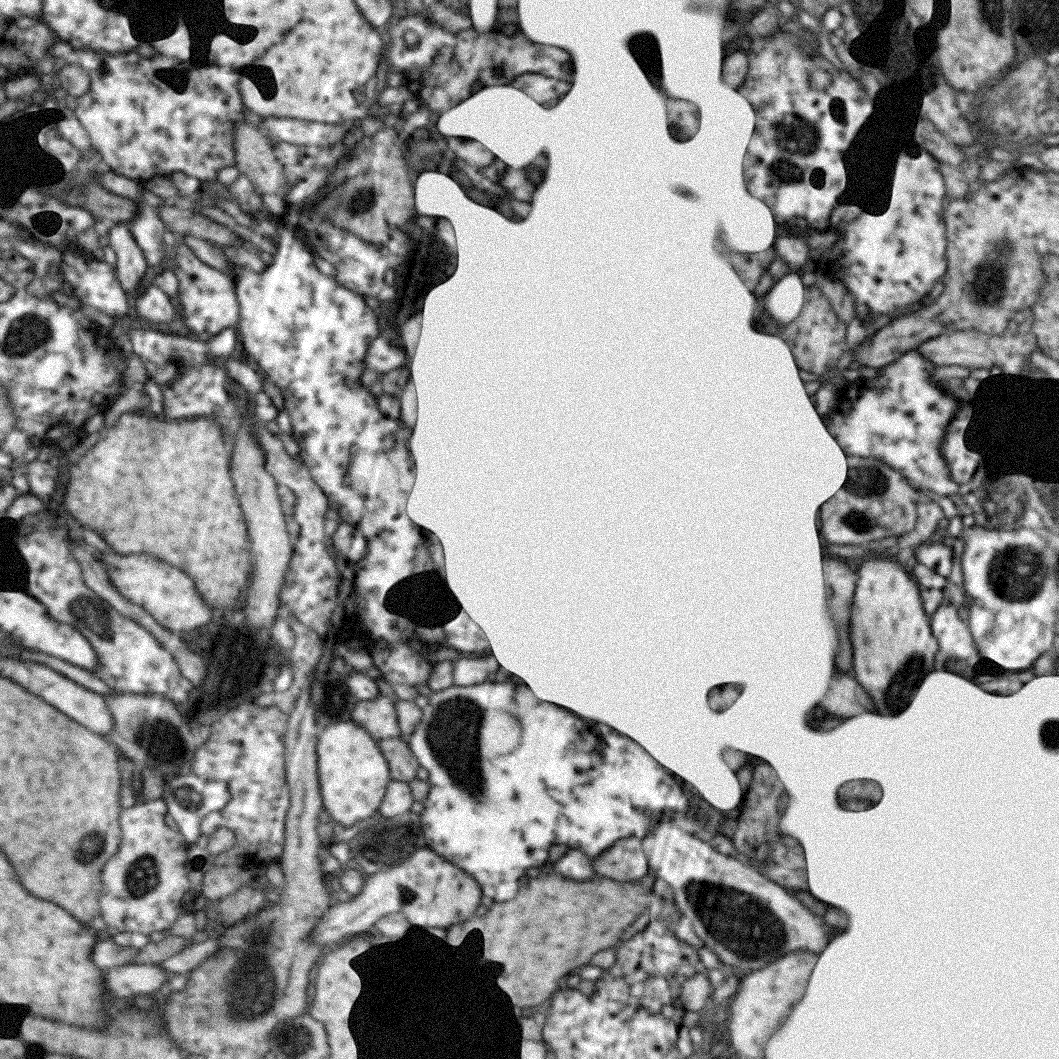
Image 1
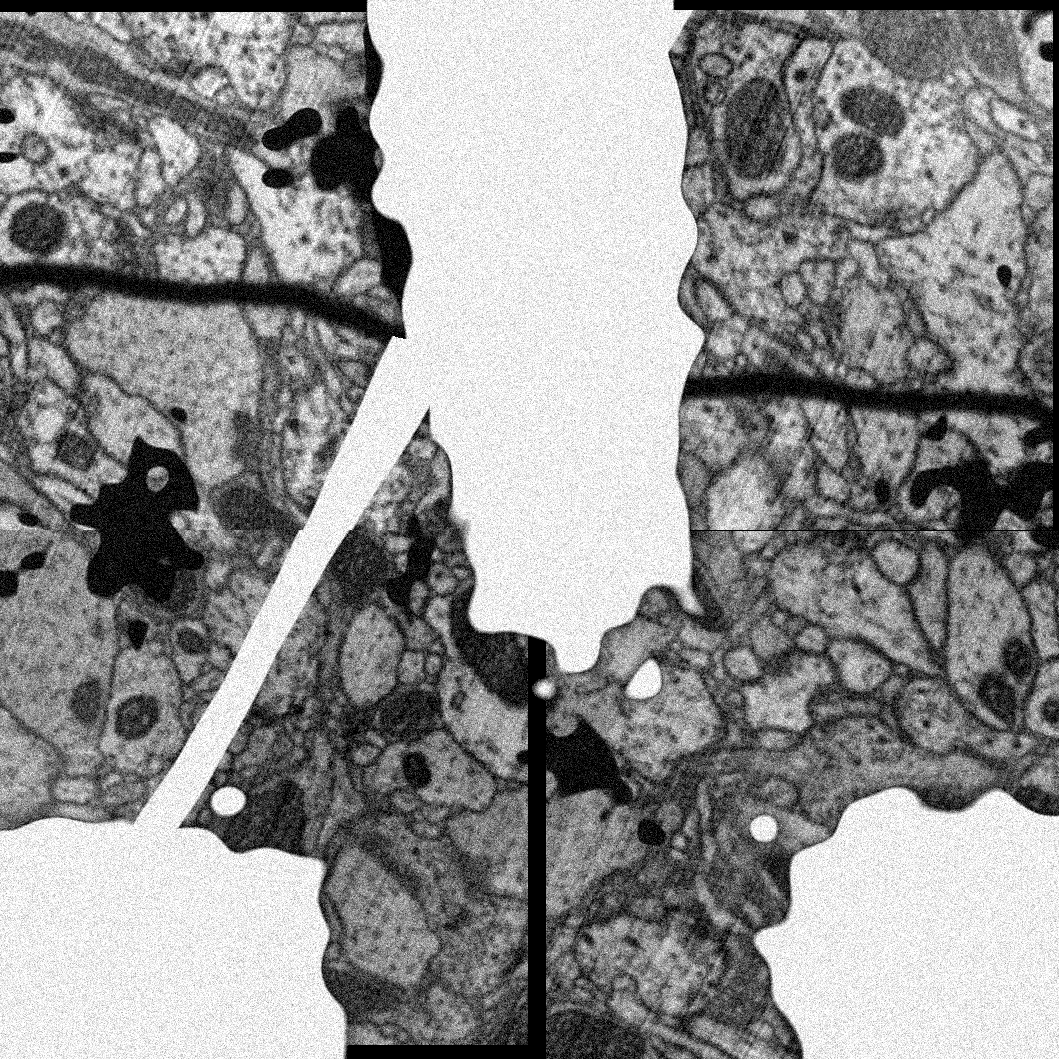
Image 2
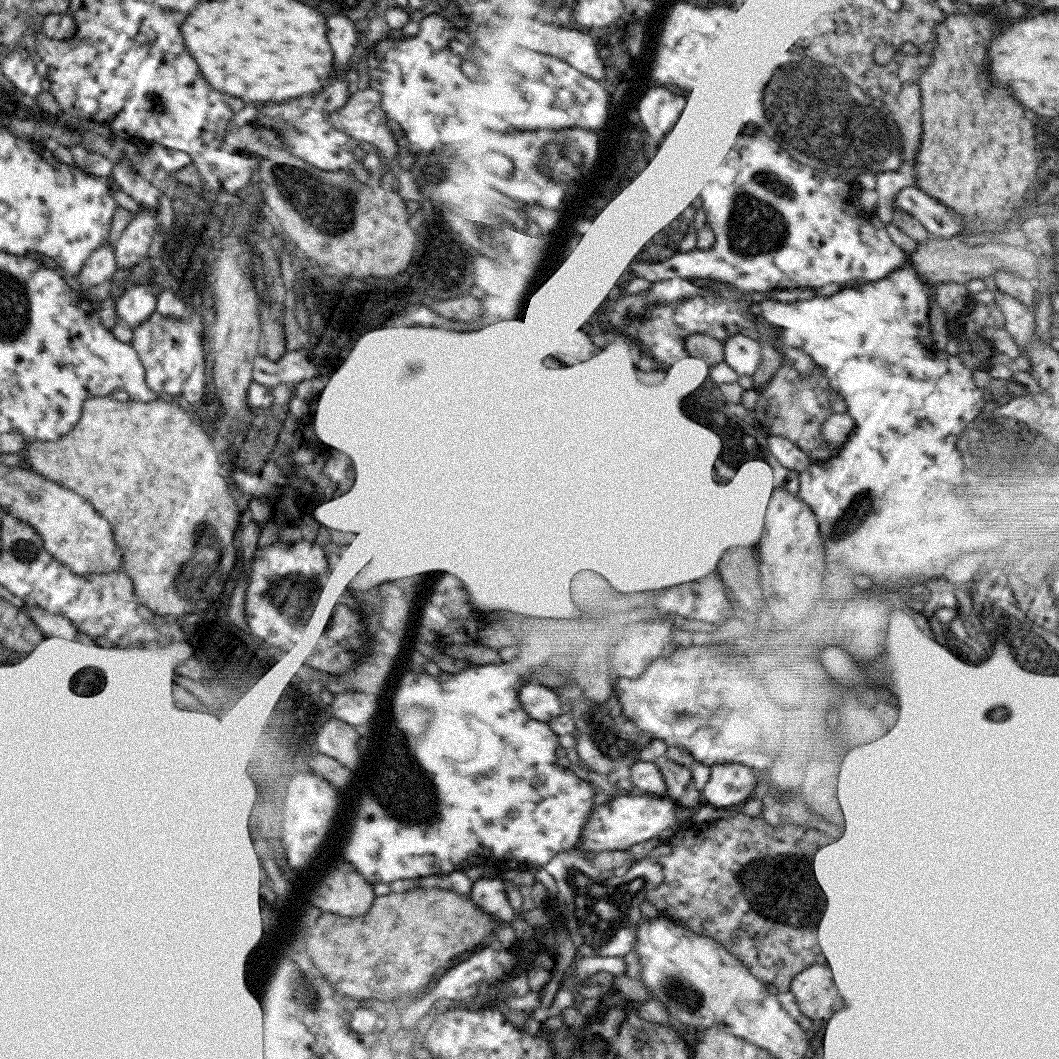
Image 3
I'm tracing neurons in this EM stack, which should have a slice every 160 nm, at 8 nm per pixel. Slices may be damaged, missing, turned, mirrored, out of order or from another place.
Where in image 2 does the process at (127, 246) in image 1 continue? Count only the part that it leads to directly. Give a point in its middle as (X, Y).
(149, 184)

